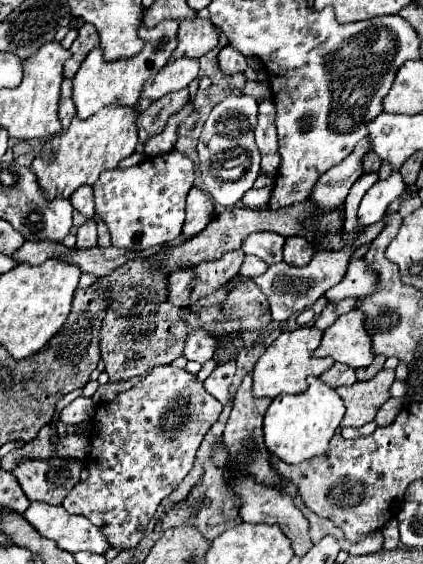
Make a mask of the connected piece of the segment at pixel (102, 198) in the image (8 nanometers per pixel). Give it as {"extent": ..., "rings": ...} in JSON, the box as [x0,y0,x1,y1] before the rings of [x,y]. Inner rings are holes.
{"extent":[95,151,193,251],"rings":[[[171,151],[159,157],[147,157],[141,165],[135,167],[115,167],[103,171],[95,181],[95,213],[103,219],[111,233],[111,245],[125,251],[145,251],[161,243],[171,243],[181,235],[181,227],[185,221],[185,197],[193,187],[193,163],[185,155]]]}

